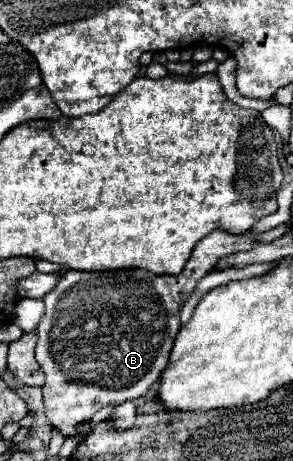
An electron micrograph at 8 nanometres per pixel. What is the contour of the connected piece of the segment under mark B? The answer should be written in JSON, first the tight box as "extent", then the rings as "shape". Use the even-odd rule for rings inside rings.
{"extent":[36,230,258,436],"shape":[[[214,230],[198,242],[192,258],[176,278],[160,278],[146,268],[104,272],[68,270],[60,278],[60,284],[44,296],[46,314],[36,330],[36,360],[46,374],[42,390],[50,426],[70,436],[80,422],[90,420],[102,406],[144,396],[168,364],[174,338],[180,330],[180,308],[190,298],[198,280],[218,260],[246,252],[258,244],[250,232],[232,234]],[[78,282],[92,284],[78,288]]]}

